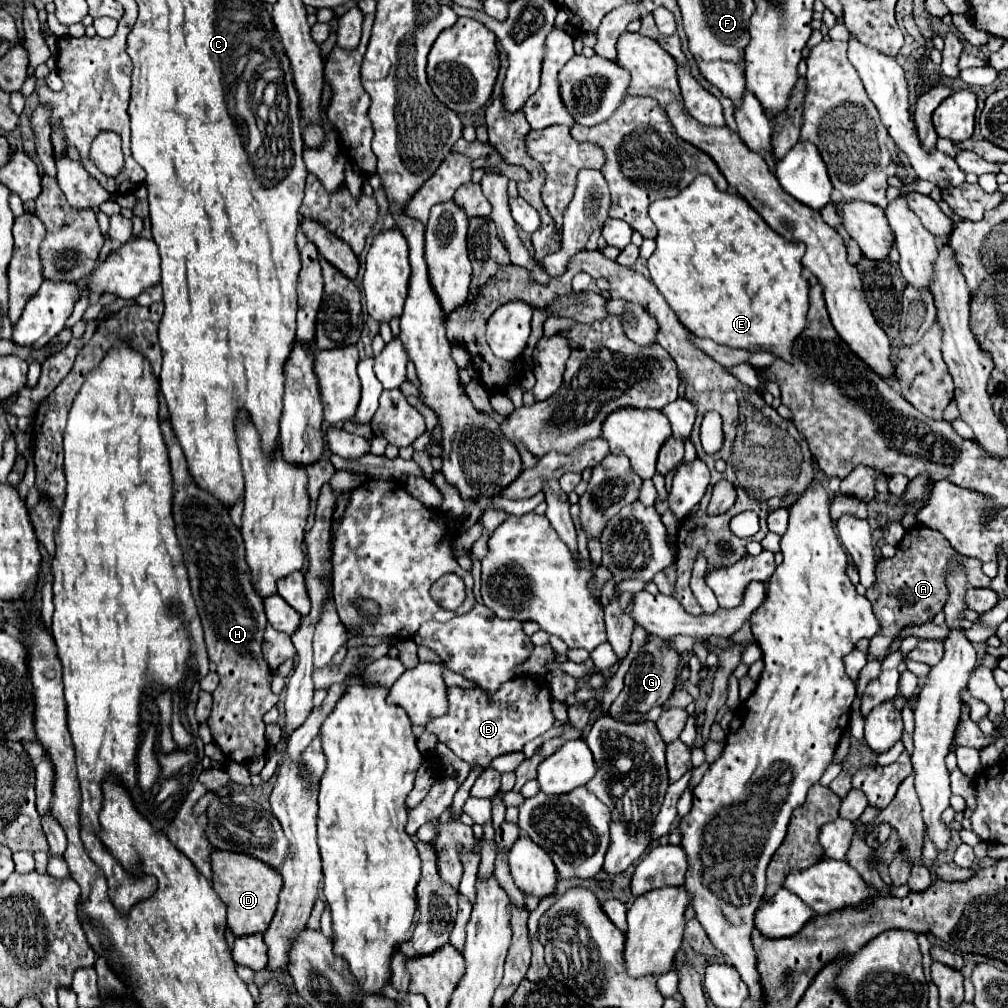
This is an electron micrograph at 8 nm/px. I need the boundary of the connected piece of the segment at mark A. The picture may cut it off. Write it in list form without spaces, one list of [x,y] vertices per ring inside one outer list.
[[[920,526],[918,532],[920,536],[914,536],[914,528],[906,532],[902,542],[898,544],[894,558],[878,560],[876,586],[868,588],[866,592],[866,598],[872,602],[872,610],[880,622],[880,634],[870,640],[868,654],[880,662],[884,660],[884,656],[888,656],[890,644],[906,624],[930,622],[944,608],[948,596],[944,574],[948,560],[954,556],[954,550],[938,530]]]

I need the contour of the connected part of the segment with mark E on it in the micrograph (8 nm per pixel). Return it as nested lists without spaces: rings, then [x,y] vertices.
[[[708,174],[698,176],[678,196],[674,196],[674,198],[662,198],[662,200],[652,202],[652,206],[650,206],[650,218],[652,218],[652,222],[658,228],[658,236],[656,236],[656,250],[648,258],[646,266],[650,270],[650,280],[660,290],[660,294],[668,302],[668,306],[676,312],[678,320],[694,336],[698,336],[698,338],[712,338],[714,342],[720,342],[720,344],[726,344],[726,346],[734,346],[734,348],[748,348],[748,350],[762,348],[762,350],[770,350],[776,356],[780,356],[780,358],[784,358],[784,360],[790,362],[792,342],[806,328],[806,312],[808,312],[808,282],[802,278],[802,264],[800,264],[800,258],[804,256],[804,250],[806,250],[804,242],[786,240],[780,234],[776,234],[760,216],[756,216],[756,212],[748,206],[748,202],[744,202],[734,192],[722,192],[722,190],[718,190],[716,184],[712,184],[712,178],[708,178]]]

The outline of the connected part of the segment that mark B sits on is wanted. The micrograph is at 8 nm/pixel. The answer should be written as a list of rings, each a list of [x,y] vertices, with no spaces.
[[[518,676],[494,694],[486,694],[480,688],[448,688],[450,710],[444,716],[432,718],[428,722],[426,732],[436,734],[440,742],[444,742],[458,758],[468,764],[480,764],[486,768],[496,756],[522,750],[522,746],[546,730],[552,728],[554,716],[550,710],[550,688],[544,678]]]

